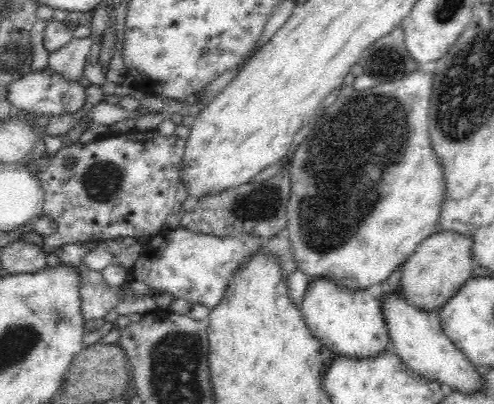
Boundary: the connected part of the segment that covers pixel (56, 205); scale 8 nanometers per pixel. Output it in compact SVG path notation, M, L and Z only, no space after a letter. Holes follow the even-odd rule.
M157 129L134 130L119 136L97 137L84 144L79 140L73 141L62 146L55 155L46 152L45 155L39 156L39 159L31 159L27 167L35 175L44 192L43 217L49 217L57 223L57 231L43 239L41 251L49 254L69 243L107 241L117 237L137 239L160 232L178 202L175 192L182 181L185 147L186 140L178 136L163 137ZM69 156L77 158L77 166L73 169L63 166L63 160Z

